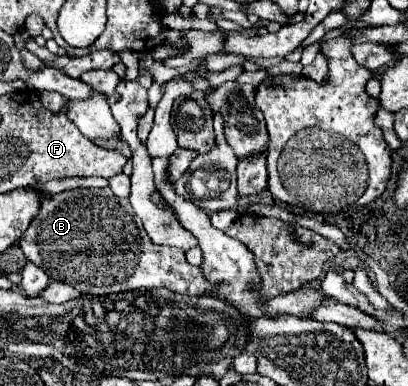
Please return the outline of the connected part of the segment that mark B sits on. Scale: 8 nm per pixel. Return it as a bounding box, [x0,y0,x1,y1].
[19,188,213,296]

